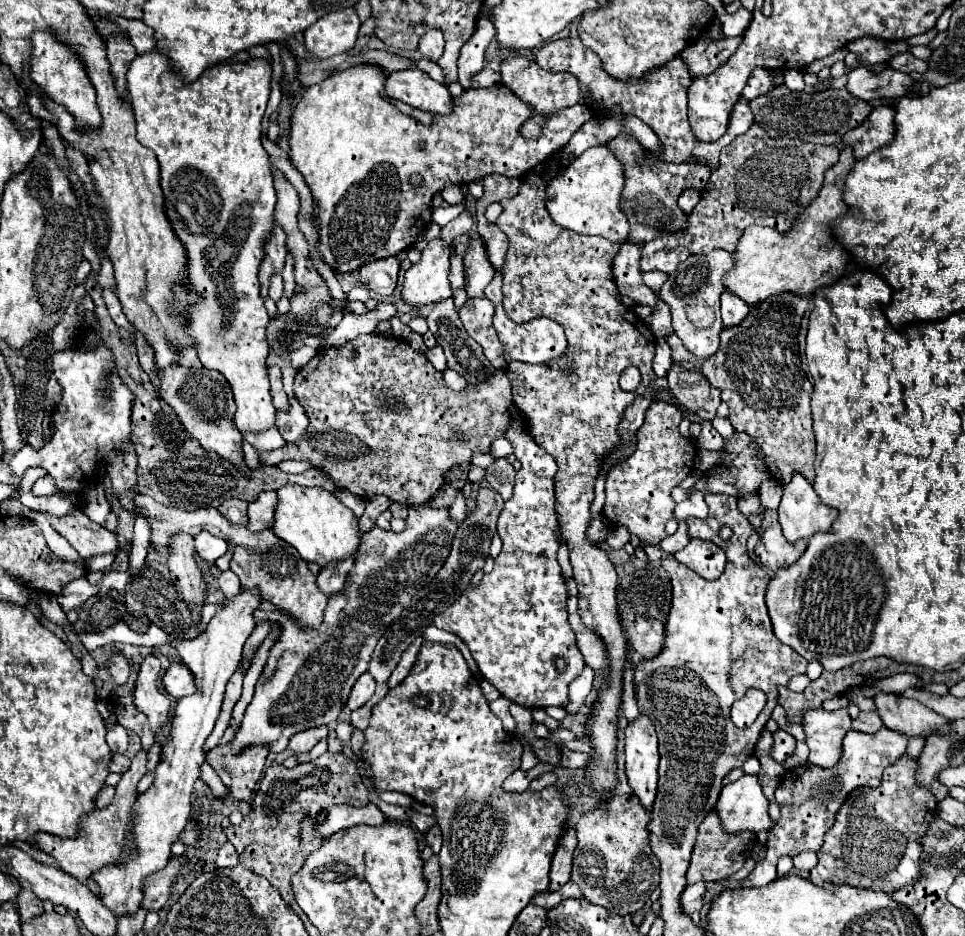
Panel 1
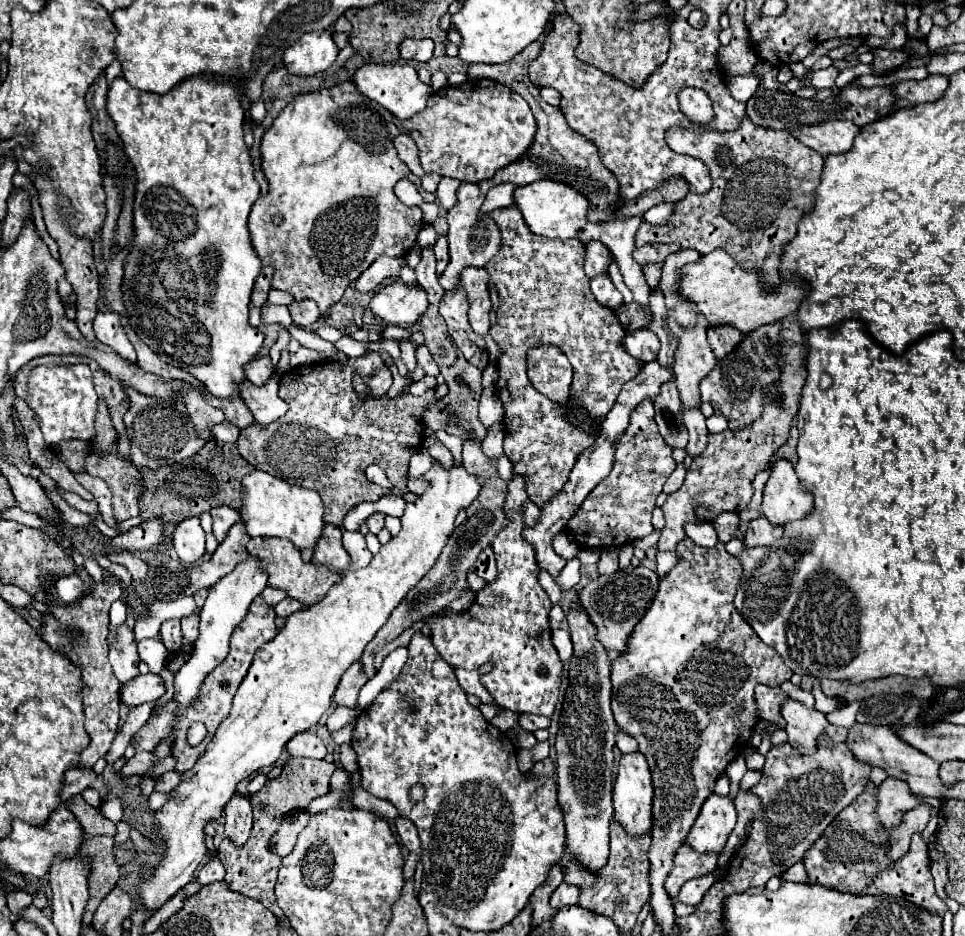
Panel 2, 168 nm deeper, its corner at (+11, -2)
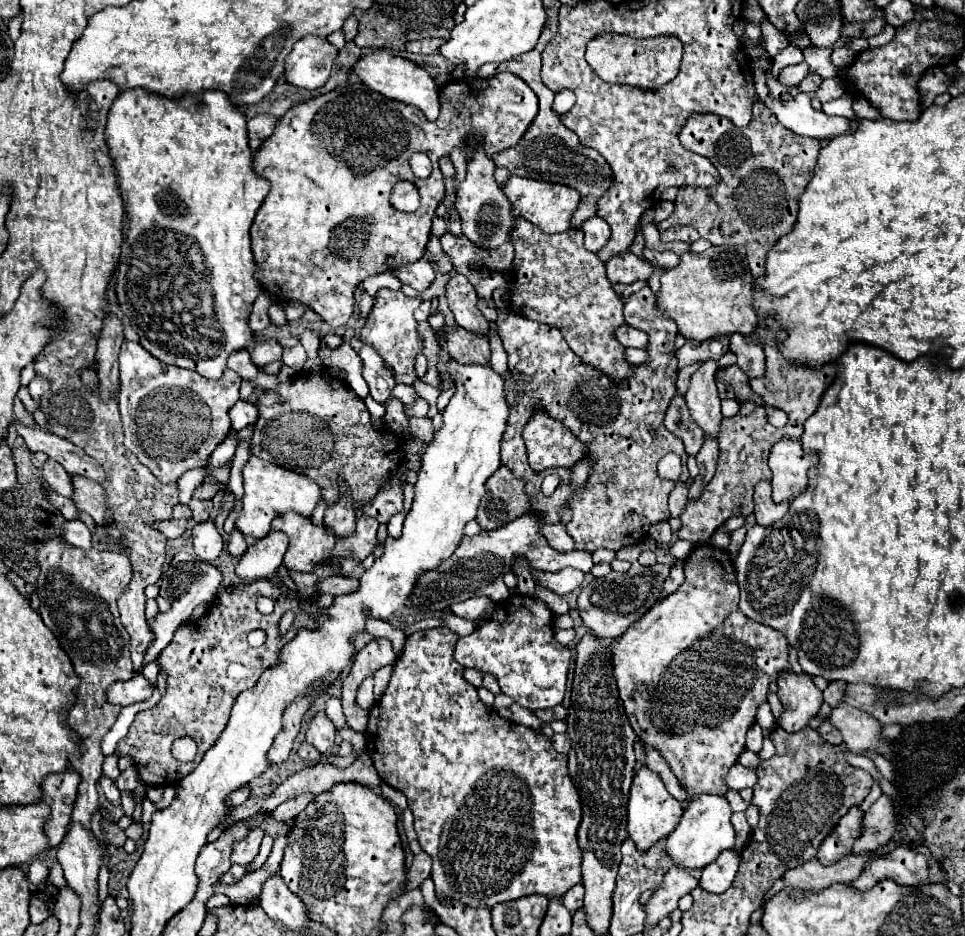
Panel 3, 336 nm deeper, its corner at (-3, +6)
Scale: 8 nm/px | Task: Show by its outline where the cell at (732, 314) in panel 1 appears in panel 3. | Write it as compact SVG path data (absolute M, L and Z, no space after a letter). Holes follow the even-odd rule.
M735 334L735 336L731 336L731 352L737 356L737 366L749 378L763 378L765 376L763 346L749 346L745 342L745 336Z

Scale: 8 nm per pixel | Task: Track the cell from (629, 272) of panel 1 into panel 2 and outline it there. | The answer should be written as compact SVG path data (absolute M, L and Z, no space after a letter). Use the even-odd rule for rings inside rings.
M591 242L587 244L587 256L585 256L585 274L589 278L593 276L605 276L609 274L609 264L613 262L613 256L609 248L601 242Z

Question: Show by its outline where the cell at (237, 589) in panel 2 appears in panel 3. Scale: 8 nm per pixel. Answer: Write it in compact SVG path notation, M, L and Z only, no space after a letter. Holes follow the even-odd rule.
M271 530L265 538L247 548L241 556L235 572L243 580L261 580L269 578L277 572L283 562L283 554L287 550L287 536L279 530Z

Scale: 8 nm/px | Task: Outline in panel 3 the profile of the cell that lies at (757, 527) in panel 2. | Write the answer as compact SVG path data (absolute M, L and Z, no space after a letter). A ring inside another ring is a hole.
M759 482L755 486L753 500L755 500L755 518L757 518L759 526L771 526L775 520L783 518L789 508L789 502L775 504L771 500L771 484L769 482Z

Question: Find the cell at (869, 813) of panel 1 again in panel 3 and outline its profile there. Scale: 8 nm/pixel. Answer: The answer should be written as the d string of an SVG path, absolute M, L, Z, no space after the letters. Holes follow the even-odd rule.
M851 808L837 822L837 826L829 832L829 836L823 840L823 844L819 846L819 852L817 852L817 860L823 866L835 864L851 852L853 842L861 834L861 818L863 818L863 812L859 812L859 808Z

